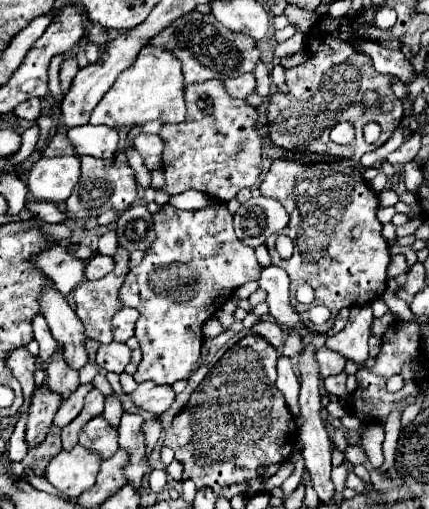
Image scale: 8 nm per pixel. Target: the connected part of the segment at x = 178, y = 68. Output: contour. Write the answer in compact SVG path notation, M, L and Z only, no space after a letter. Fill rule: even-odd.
M144 47L134 65L118 75L116 83L94 107L90 123L108 127L134 127L138 123L150 121L180 123L186 117L184 89L186 83L182 75L182 63L166 49Z

